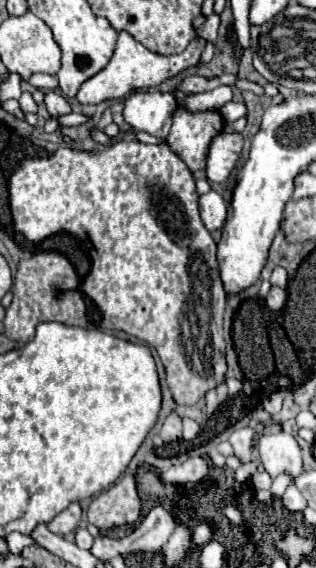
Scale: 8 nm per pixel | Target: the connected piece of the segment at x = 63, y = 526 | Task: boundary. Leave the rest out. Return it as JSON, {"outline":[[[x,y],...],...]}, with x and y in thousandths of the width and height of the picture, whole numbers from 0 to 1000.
{"outline":[[[228,884],[209,898],[196,898],[158,923],[152,930],[184,940],[184,944],[209,944],[222,937],[234,937],[247,930],[247,919],[253,919],[253,908],[259,908],[259,894],[247,884]]]}

